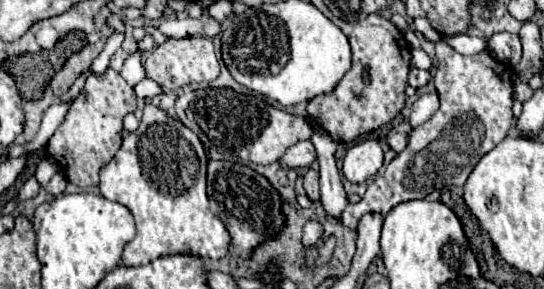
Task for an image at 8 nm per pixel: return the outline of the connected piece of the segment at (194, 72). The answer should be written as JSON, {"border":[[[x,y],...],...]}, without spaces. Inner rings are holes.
{"border":[[[184,37],[184,39],[168,39],[158,45],[144,63],[146,77],[154,79],[160,85],[168,85],[168,89],[178,89],[180,85],[188,85],[192,81],[212,81],[220,73],[220,63],[214,53],[214,45],[210,37]]]}

